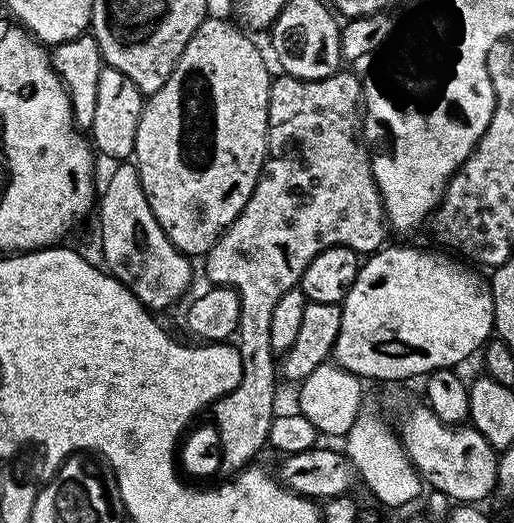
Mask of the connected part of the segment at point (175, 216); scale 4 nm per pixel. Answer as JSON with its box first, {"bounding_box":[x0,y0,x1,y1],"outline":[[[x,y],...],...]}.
{"bounding_box":[136,18,272,258],"outline":[[[213,18],[202,21],[202,24],[196,30],[196,34],[192,34],[190,44],[180,54],[180,58],[174,67],[173,79],[145,101],[138,126],[136,163],[140,174],[140,182],[144,186],[144,194],[148,198],[148,206],[152,206],[152,214],[156,218],[156,222],[160,222],[164,234],[176,247],[191,258],[205,257],[206,253],[210,251],[210,247],[218,241],[218,237],[244,210],[244,206],[256,186],[258,177],[262,175],[262,168],[266,165],[266,136],[270,133],[268,114],[270,113],[272,72],[266,69],[266,60],[262,57],[261,50],[245,36],[247,33],[237,23],[230,20],[229,22],[213,20]]]}

